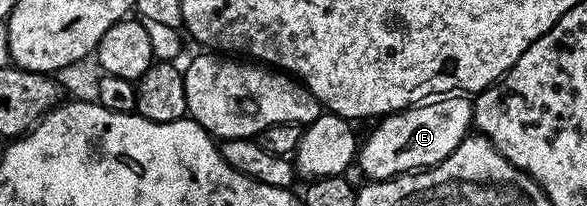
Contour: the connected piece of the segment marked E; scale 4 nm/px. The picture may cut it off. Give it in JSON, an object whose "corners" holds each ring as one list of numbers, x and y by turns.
{"corners":[[443,94,430,102,420,102,401,112,390,113,378,121,379,124,367,136,367,141,362,141,357,152,357,168,367,175,368,181,388,180,394,176,402,176,404,172,417,172,424,168,432,168,440,164,472,131,475,119,475,105,472,97,467,94]]}

